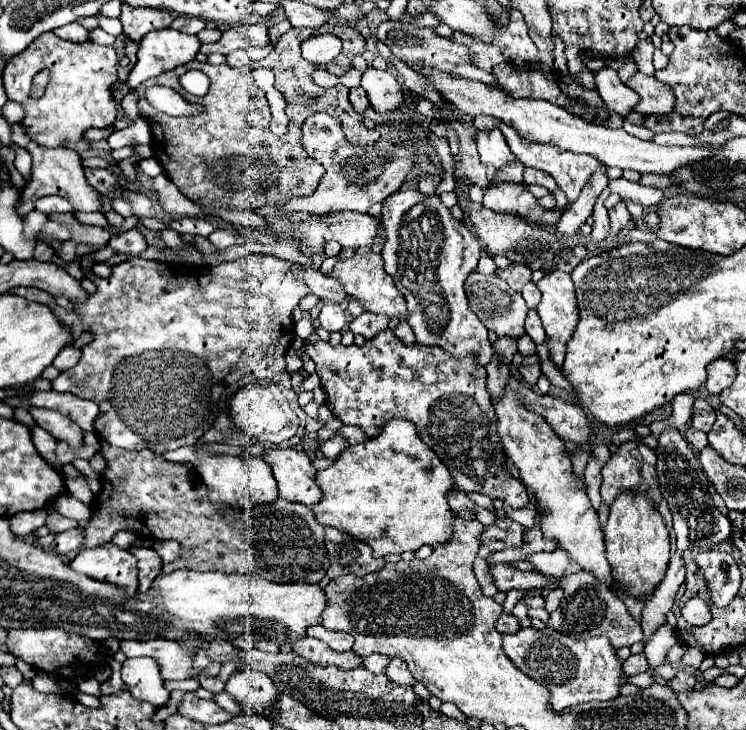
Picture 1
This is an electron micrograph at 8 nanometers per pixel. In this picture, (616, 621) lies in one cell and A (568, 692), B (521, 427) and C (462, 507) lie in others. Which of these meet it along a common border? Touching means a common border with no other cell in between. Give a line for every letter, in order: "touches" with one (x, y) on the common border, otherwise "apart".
A: touches (583, 639)
B: touches (597, 579)
C: apart

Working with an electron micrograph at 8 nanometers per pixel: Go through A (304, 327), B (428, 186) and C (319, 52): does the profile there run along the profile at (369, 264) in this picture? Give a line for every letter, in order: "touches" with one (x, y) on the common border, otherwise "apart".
A: apart
B: apart
C: apart

